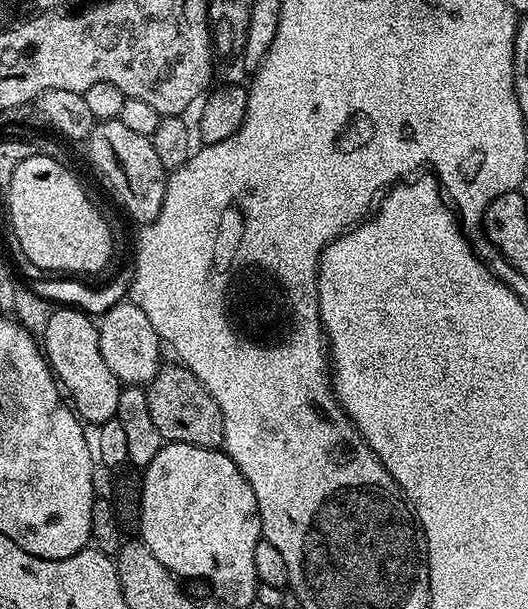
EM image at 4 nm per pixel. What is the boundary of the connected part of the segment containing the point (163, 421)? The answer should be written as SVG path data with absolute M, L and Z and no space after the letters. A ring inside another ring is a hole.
M178 362L160 367L159 373L146 385L149 398L149 415L153 417L153 423L163 435L164 441L173 444L192 444L202 448L223 447L223 435L225 434L225 422L221 418L221 406L205 390L205 386L189 369L184 368Z

